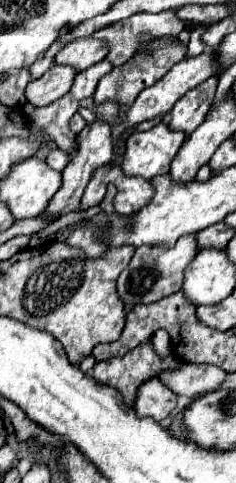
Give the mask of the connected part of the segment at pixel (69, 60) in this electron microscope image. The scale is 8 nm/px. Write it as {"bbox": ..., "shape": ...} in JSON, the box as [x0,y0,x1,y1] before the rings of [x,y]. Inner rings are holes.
{"bbox":[57,38,109,70],"shape":[[[85,38],[85,40],[73,40],[71,44],[63,46],[63,50],[57,54],[57,64],[69,64],[73,68],[85,70],[97,62],[101,62],[105,58],[105,52],[109,48],[105,48],[105,44],[101,44],[101,40],[93,40],[93,38]]]}

